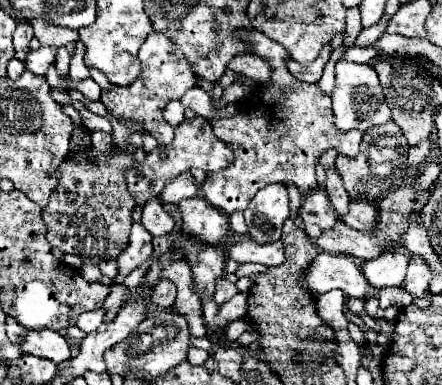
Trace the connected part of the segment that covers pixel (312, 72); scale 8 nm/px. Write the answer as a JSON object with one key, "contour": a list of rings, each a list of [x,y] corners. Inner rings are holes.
{"contour":[[[324,47],[322,53],[318,55],[318,59],[316,59],[312,65],[308,65],[308,67],[298,67],[298,63],[296,63],[294,59],[288,59],[288,61],[286,61],[286,67],[288,67],[288,71],[290,71],[296,79],[300,79],[300,81],[304,81],[304,83],[318,83],[318,79],[322,77],[324,65],[328,63],[328,59],[330,59],[330,47]]]}

